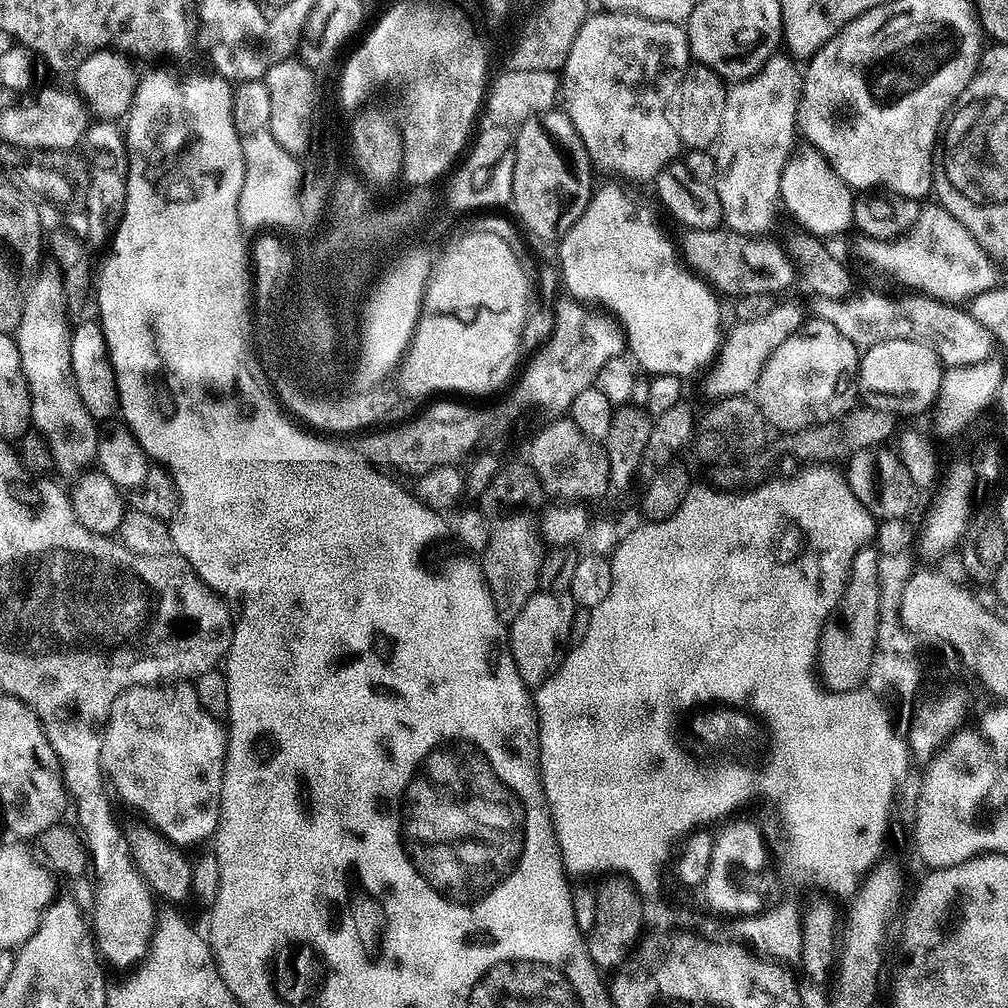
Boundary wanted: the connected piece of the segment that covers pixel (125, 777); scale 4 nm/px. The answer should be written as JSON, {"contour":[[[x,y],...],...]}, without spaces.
{"contour":[[[191,683],[143,684],[118,694],[98,747],[114,792],[116,787],[117,794],[134,811],[141,812],[169,844],[188,850],[191,844],[215,837],[228,733],[225,725],[198,702]]]}

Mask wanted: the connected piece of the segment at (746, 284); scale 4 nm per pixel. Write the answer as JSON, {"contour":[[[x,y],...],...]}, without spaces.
{"contour":[[[688,230],[683,234],[685,242],[688,243],[689,257],[687,256],[687,259],[693,260],[691,263],[694,265],[695,271],[703,276],[717,293],[723,294],[725,297],[728,295],[732,296],[731,298],[739,298],[746,294],[766,294],[775,297],[776,292],[784,292],[792,283],[797,283],[798,269],[792,257],[788,255],[781,243],[778,245],[774,241],[768,240],[772,238],[753,238],[731,230],[702,230],[701,232]]]}

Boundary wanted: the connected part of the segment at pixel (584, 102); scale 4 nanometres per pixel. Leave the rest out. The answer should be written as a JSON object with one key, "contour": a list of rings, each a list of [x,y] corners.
{"contour":[[[597,11],[589,15],[584,21],[582,30],[578,30],[578,38],[574,38],[574,46],[570,48],[570,54],[566,58],[562,69],[562,108],[568,113],[568,117],[574,122],[582,142],[586,146],[589,158],[593,165],[604,172],[621,172],[624,176],[633,176],[636,180],[655,181],[656,176],[667,164],[673,163],[681,155],[680,129],[674,119],[674,105],[677,103],[682,78],[690,67],[690,53],[688,50],[688,33],[680,24],[670,22],[658,22],[650,18],[635,16],[629,12]]]}

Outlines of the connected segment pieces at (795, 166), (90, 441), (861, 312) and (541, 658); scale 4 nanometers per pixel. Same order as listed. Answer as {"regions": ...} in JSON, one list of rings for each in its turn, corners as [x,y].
{"regions":[[[[804,146],[793,151],[786,162],[786,170],[782,174],[780,199],[784,210],[797,220],[799,227],[809,236],[829,238],[853,227],[852,202],[853,189],[843,180],[832,164],[817,148]]],[[[43,268],[26,285],[24,309],[14,329],[14,339],[18,346],[18,358],[22,362],[22,374],[32,399],[31,427],[44,435],[53,466],[62,475],[76,478],[95,465],[100,432],[97,420],[88,413],[86,406],[82,406],[82,398],[78,398],[72,377],[72,328],[68,324],[66,283],[60,278],[58,269]]],[[[859,292],[843,300],[817,299],[815,315],[838,326],[838,331],[846,334],[846,338],[861,349],[895,340],[922,342],[930,346],[941,365],[948,368],[964,368],[967,364],[977,364],[993,355],[994,341],[990,330],[986,330],[986,326],[978,326],[971,311],[964,309],[963,312],[963,307],[933,300],[923,294],[896,297],[887,296],[884,292]]],[[[537,591],[518,610],[518,618],[510,621],[508,628],[508,645],[514,658],[514,666],[518,666],[518,674],[522,682],[535,690],[546,678],[550,678],[558,670],[560,661],[569,643],[570,626],[574,622],[577,610],[571,592],[542,592]]]]}

